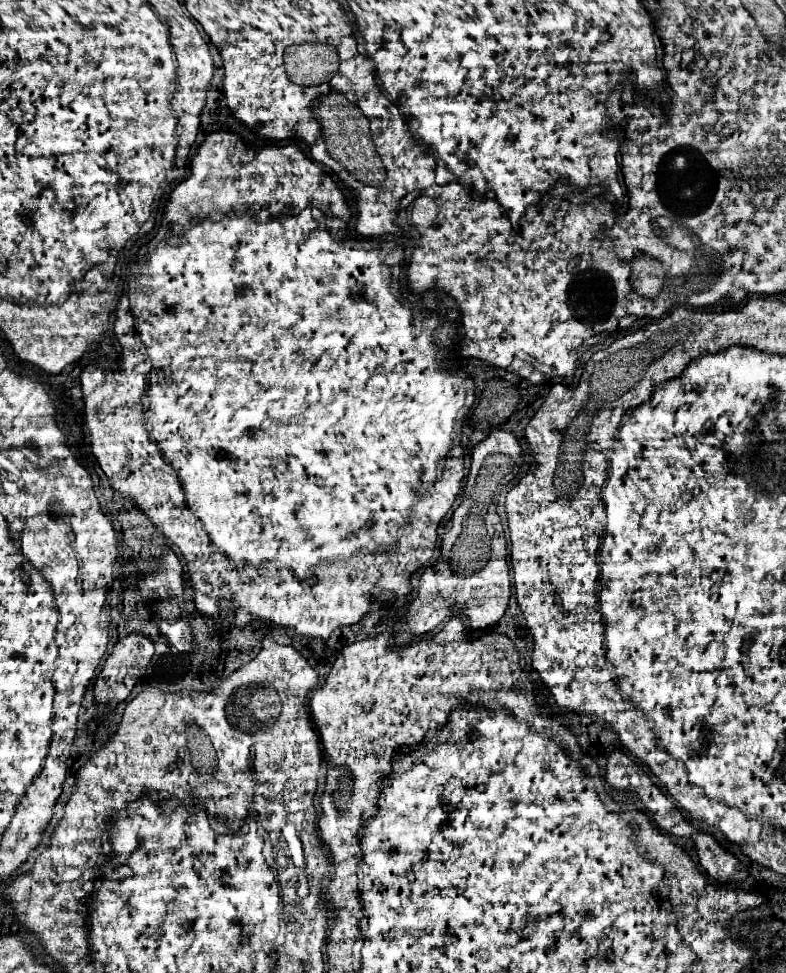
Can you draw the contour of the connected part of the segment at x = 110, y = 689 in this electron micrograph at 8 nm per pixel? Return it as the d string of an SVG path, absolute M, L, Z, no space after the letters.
M127 635L123 641L119 641L113 649L113 653L107 657L103 671L99 673L95 681L95 703L99 705L117 705L119 701L125 701L129 693L133 691L135 683L145 677L145 669L153 657L153 641L145 635Z

